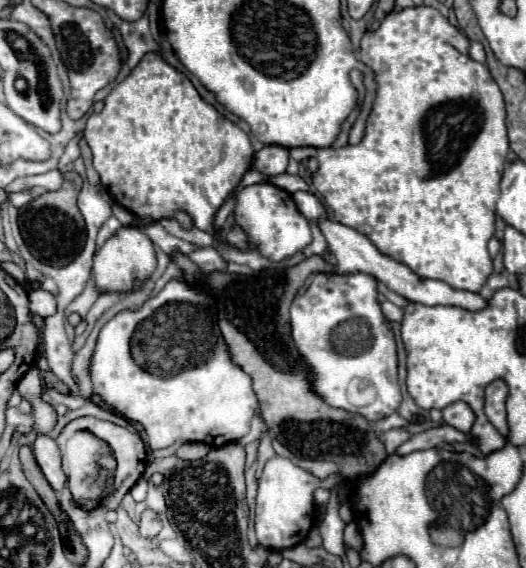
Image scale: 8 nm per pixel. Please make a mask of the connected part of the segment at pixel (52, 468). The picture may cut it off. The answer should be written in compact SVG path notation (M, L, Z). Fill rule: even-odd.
M38 436L34 446L32 446L34 458L40 466L40 470L44 472L46 480L50 482L50 486L60 492L66 484L66 474L62 472L62 460L60 460L60 450L56 446L56 442L48 436Z

